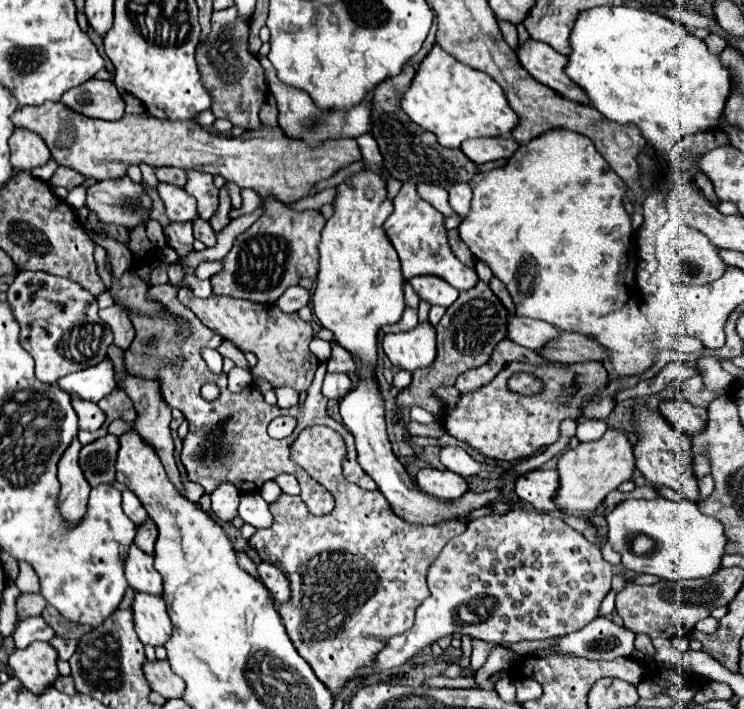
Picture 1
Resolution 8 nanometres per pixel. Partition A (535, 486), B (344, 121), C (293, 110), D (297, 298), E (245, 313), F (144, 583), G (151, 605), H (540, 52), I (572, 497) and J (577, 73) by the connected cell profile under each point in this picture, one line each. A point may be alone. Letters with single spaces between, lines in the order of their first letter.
A
B C
D
E
F
G
H
I
J

